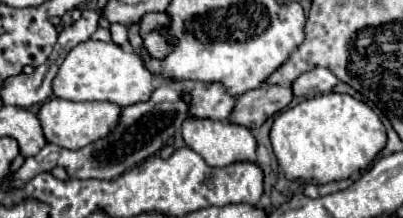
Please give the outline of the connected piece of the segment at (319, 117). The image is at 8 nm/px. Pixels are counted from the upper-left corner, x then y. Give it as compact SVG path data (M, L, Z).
M325 93L281 111L271 127L271 145L287 179L321 185L365 171L387 145L387 131L377 113L363 101Z

